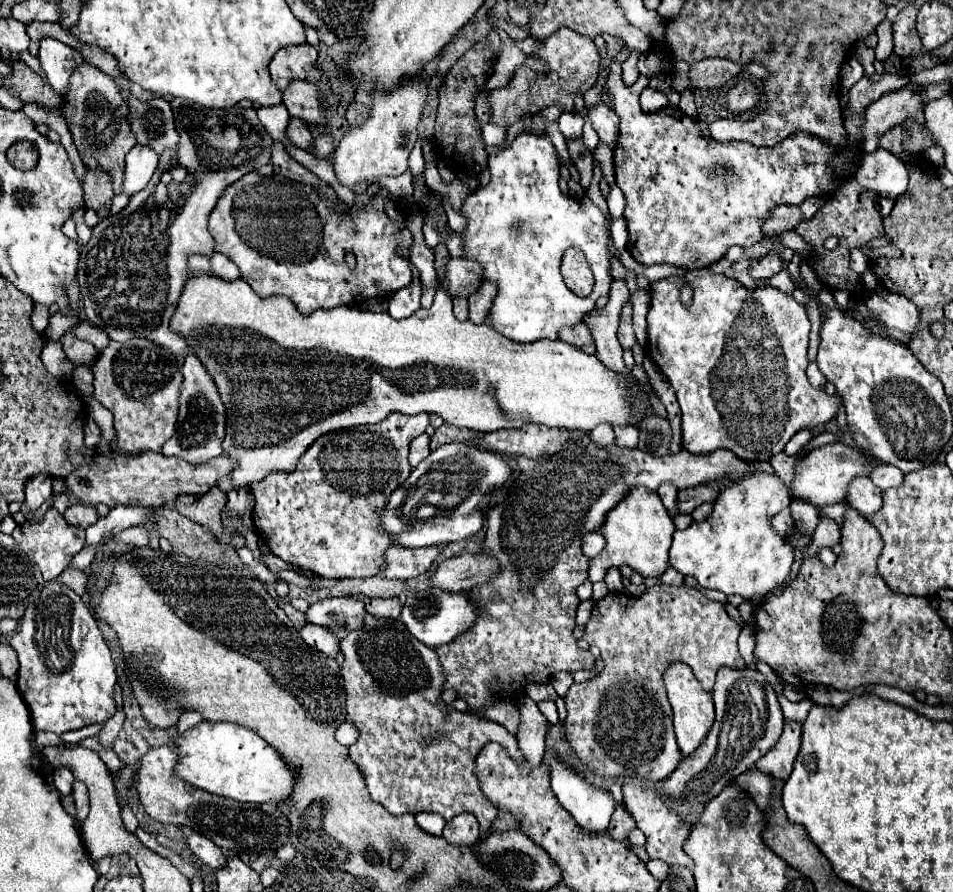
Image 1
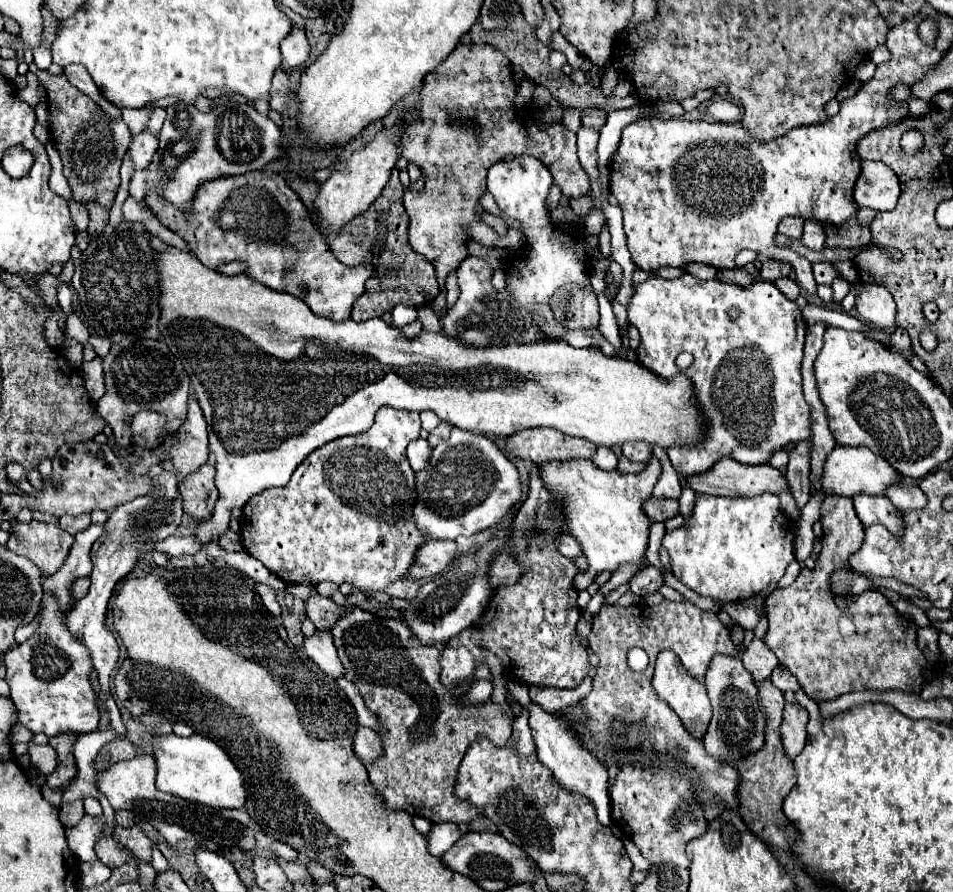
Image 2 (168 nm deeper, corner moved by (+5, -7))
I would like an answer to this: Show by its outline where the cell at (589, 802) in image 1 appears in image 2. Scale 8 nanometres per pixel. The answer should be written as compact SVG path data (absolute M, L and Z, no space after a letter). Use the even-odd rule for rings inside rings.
M535 702L529 706L529 724L531 724L533 736L535 736L535 744L537 744L537 758L543 766L547 766L551 770L553 782L571 794L579 794L579 796L589 798L595 806L597 822L601 822L603 826L611 826L611 798L607 792L607 770L605 770L605 766L589 750L585 750L577 742L567 720L563 720L557 714L547 714Z

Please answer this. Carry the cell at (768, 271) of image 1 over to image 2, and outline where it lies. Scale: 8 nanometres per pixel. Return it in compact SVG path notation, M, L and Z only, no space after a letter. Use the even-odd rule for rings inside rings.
M765 260L761 264L761 270L759 270L759 280L773 282L773 280L789 276L789 274L791 274L791 266L789 264L779 262L779 260Z

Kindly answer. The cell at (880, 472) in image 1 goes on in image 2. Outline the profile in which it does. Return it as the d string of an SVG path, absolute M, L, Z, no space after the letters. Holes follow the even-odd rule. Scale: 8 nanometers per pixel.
M905 480L891 484L885 490L885 496L893 502L897 510L919 510L927 502L927 498L923 498L923 492L915 484L911 486Z

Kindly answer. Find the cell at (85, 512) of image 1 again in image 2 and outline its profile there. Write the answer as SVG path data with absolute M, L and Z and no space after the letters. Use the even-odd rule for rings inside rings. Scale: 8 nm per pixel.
M83 514L83 516L61 516L59 518L59 524L65 532L69 532L71 536L75 536L77 532L83 532L85 528L89 528L91 524L91 516L89 514Z

